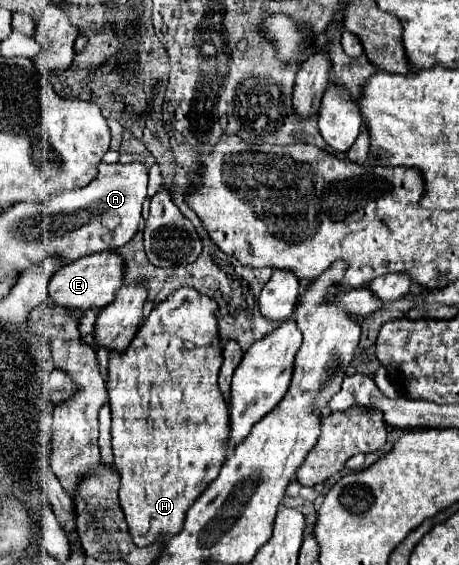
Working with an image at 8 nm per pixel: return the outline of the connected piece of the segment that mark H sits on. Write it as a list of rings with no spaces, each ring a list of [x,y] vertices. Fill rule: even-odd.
[[[182,285],[178,291],[170,293],[164,301],[160,301],[148,317],[144,317],[142,327],[138,327],[138,335],[134,335],[130,347],[126,351],[110,351],[108,355],[108,375],[106,375],[106,387],[110,397],[110,411],[112,411],[112,451],[114,451],[114,465],[120,473],[120,507],[126,515],[126,523],[130,529],[130,535],[136,545],[144,547],[154,543],[158,537],[170,537],[176,535],[182,525],[188,507],[194,503],[194,499],[218,477],[218,471],[226,459],[226,435],[230,431],[228,427],[228,405],[226,399],[218,387],[218,371],[222,365],[222,341],[218,339],[218,303],[210,299],[208,295],[198,293],[194,287]]]

